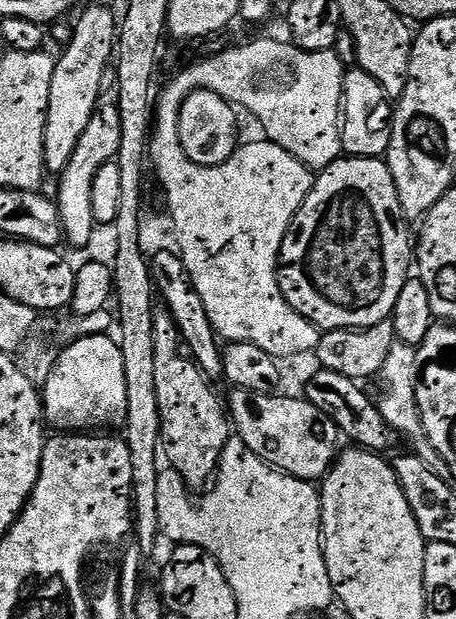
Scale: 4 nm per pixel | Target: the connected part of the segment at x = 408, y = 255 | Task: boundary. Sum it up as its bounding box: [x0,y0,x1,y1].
[277,156,413,332]

